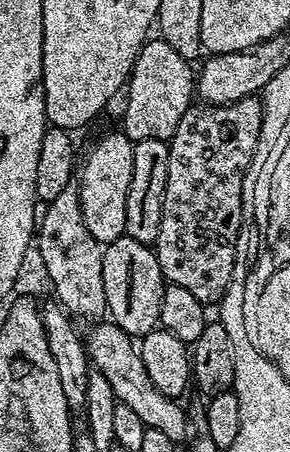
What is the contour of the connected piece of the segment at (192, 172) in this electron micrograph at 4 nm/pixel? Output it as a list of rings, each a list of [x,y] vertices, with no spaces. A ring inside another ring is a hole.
[[[248,97],[242,101],[236,101],[230,105],[214,105],[212,107],[191,107],[179,119],[179,127],[175,127],[175,135],[170,137],[167,144],[169,146],[169,158],[167,159],[167,187],[163,195],[163,219],[159,223],[159,235],[155,242],[155,252],[159,259],[159,267],[163,271],[166,282],[171,285],[183,287],[186,291],[191,291],[195,299],[199,299],[201,304],[206,307],[216,306],[223,299],[227,287],[233,278],[233,264],[235,263],[235,251],[237,250],[237,235],[242,232],[241,225],[241,208],[244,207],[245,201],[241,196],[246,196],[247,181],[245,185],[245,176],[254,168],[253,156],[257,153],[257,144],[263,140],[261,124],[263,123],[263,111],[261,103],[257,97]]]

